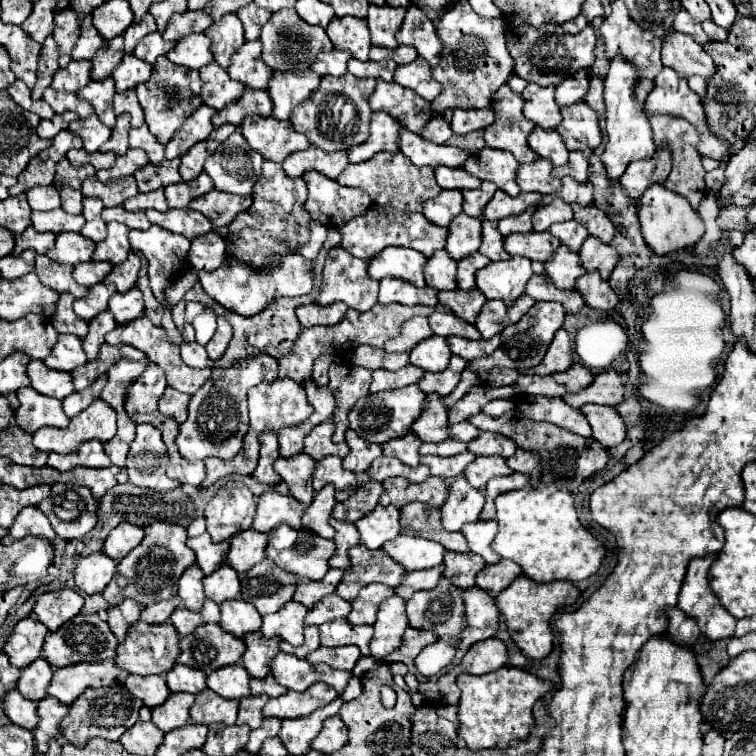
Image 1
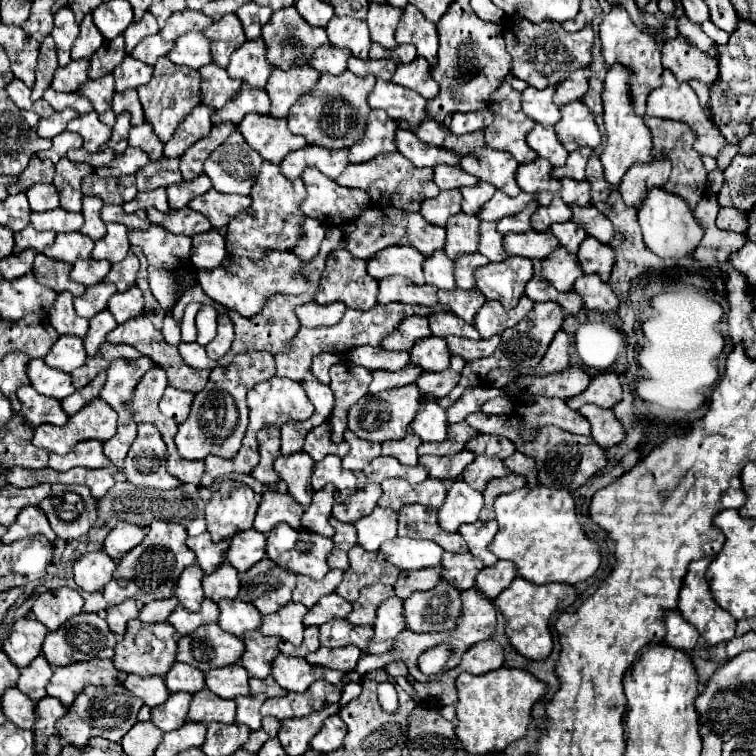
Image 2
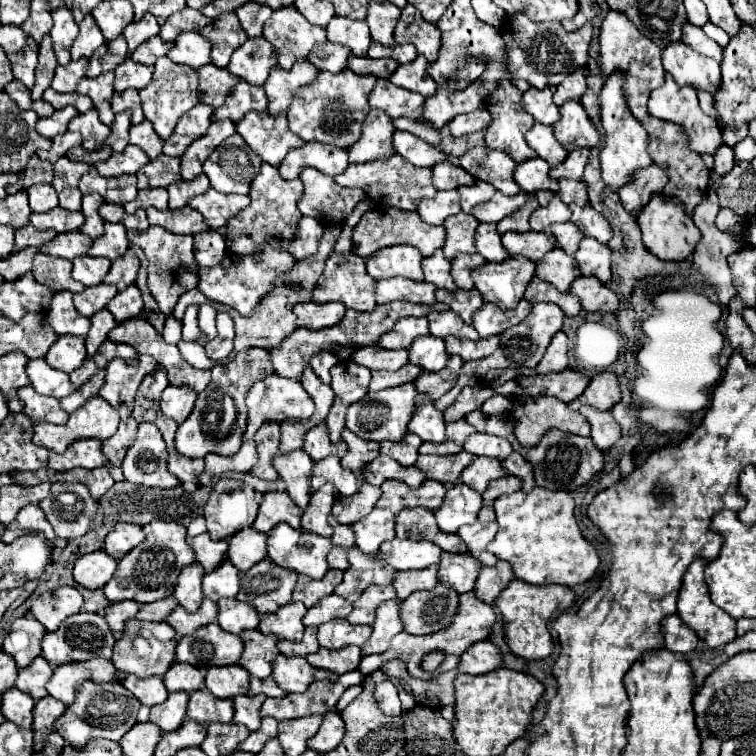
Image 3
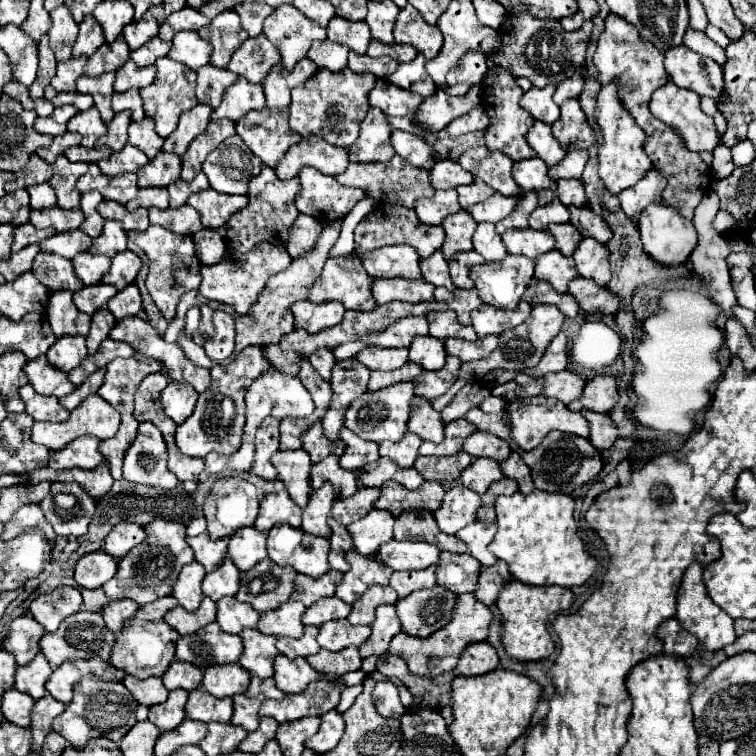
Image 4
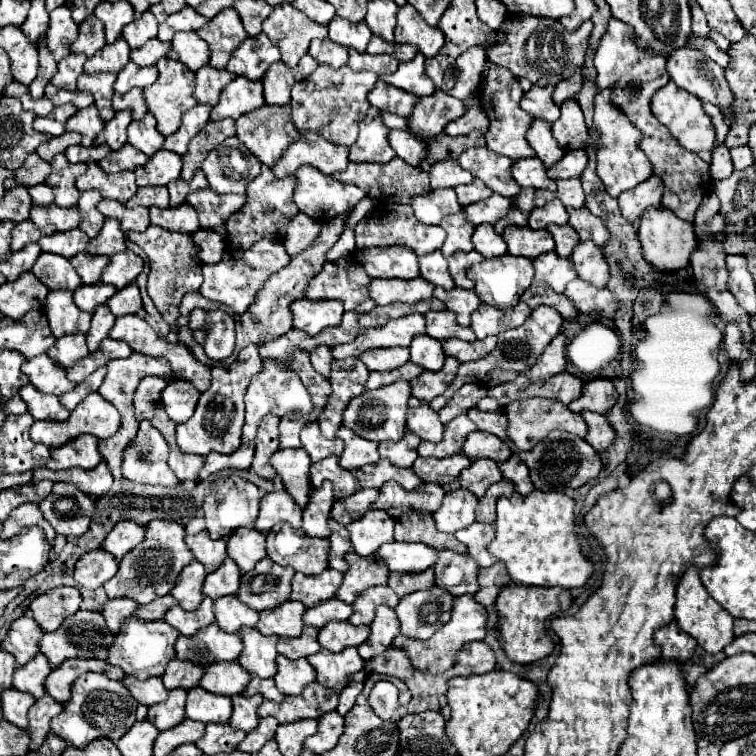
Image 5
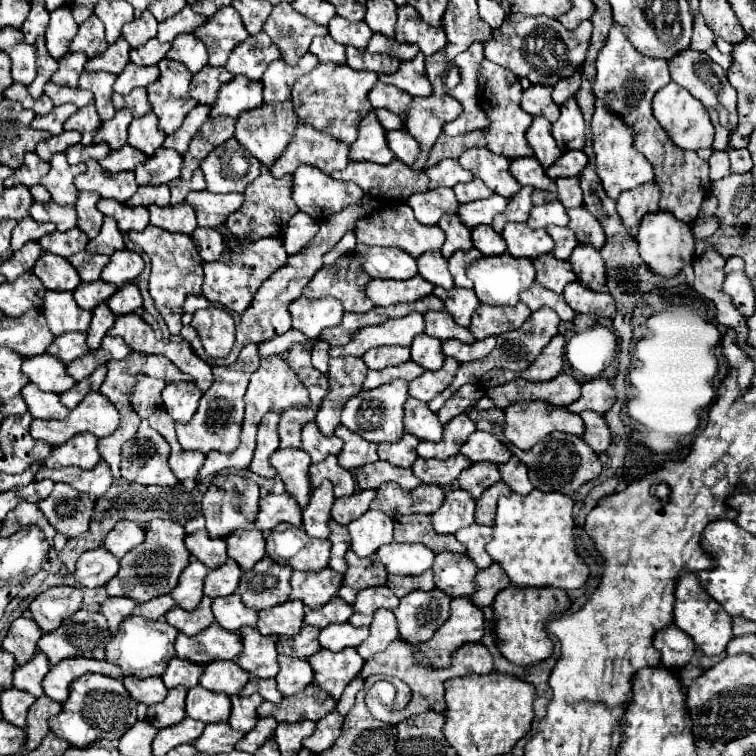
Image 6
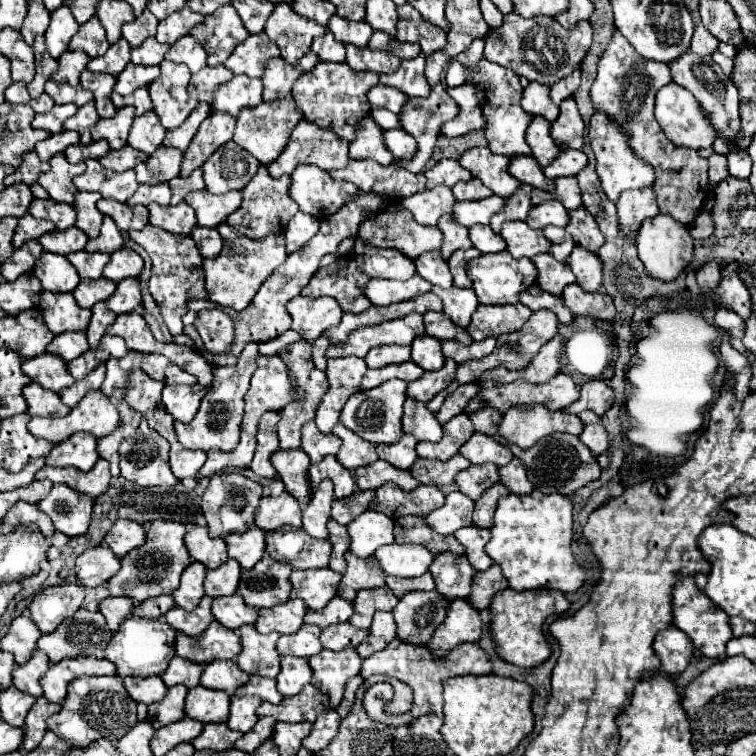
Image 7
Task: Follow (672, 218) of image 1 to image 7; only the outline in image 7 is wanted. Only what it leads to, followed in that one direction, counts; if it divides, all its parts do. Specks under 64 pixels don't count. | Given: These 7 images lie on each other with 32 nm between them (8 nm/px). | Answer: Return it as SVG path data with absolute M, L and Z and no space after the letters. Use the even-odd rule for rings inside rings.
M658 214L642 224L642 228L636 234L636 248L648 276L662 282L676 280L680 272L692 262L694 256L694 240L688 234L688 228L684 224L678 224L676 220L672 220L672 216L666 214Z

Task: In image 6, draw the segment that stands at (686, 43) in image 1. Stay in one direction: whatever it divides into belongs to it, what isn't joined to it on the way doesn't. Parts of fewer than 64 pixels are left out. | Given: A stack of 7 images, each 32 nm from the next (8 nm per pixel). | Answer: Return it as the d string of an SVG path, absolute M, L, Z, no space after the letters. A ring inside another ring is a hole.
M684 50L680 52L678 56L674 56L670 62L670 76L672 80L686 88L694 98L698 98L704 108L714 108L718 112L718 122L728 130L732 132L732 128L736 128L738 124L738 112L736 112L736 90L730 86L728 78L726 78L726 72L710 60L710 56L704 56L700 52L692 52L692 50Z

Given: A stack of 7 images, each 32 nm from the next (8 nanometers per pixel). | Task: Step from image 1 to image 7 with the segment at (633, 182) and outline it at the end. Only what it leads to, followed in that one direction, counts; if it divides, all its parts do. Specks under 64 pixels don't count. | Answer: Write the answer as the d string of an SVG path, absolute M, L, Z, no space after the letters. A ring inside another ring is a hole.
M652 188L624 192L616 208L618 208L618 226L626 238L636 234L644 220L660 212L656 206L656 194Z

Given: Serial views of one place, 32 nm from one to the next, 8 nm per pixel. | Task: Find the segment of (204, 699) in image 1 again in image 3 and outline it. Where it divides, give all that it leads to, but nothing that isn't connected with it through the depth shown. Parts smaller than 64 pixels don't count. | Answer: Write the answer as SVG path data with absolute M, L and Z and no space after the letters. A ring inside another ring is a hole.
M196 690L190 694L188 712L190 720L208 724L208 722L230 722L234 716L232 700L220 700L208 690Z

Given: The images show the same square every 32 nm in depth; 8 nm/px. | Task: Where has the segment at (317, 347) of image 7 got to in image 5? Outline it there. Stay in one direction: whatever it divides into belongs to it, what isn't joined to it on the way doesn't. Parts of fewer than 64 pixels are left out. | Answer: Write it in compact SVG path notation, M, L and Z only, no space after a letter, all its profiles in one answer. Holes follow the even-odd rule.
M328 346L316 348L316 350L310 354L310 358L312 358L312 366L314 366L324 378L328 378L328 376L330 376L330 362L332 362L330 348L328 348Z

